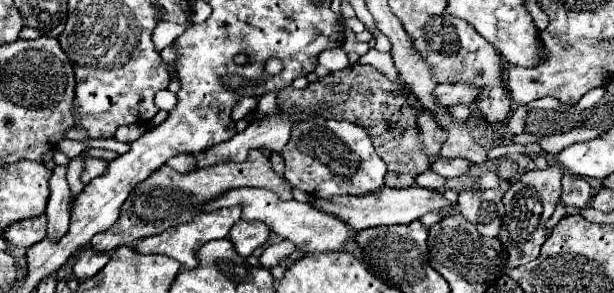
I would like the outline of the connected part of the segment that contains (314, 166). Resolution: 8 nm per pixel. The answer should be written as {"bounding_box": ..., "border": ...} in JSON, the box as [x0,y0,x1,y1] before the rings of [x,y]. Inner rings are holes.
{"bounding_box":[282,119,386,199],"border":[[[316,119],[316,121],[302,121],[292,131],[292,137],[288,145],[282,151],[284,157],[284,177],[292,187],[298,187],[306,191],[312,197],[320,199],[332,199],[336,195],[368,195],[372,191],[378,191],[384,187],[382,177],[386,177],[386,163],[378,157],[374,151],[374,145],[370,141],[370,135],[360,129],[356,123],[350,121],[334,121],[334,119]]]}

